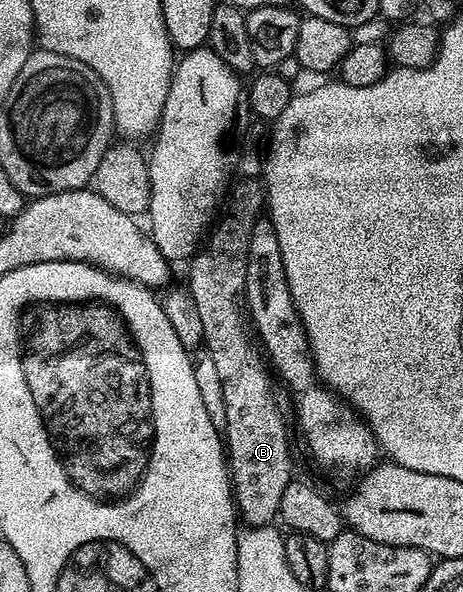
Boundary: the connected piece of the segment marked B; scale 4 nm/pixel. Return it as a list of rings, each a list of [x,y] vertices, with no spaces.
[[[242,179],[239,182],[238,186],[235,184],[229,190],[226,214],[224,209],[222,222],[221,217],[217,222],[218,230],[216,225],[205,244],[189,258],[188,290],[200,313],[205,352],[216,365],[224,393],[227,420],[224,452],[237,512],[243,522],[268,525],[278,517],[280,495],[284,495],[284,487],[288,487],[292,480],[290,445],[286,439],[282,415],[270,394],[270,381],[266,378],[268,371],[263,358],[248,329],[246,334],[242,326],[244,309],[239,301],[246,292],[248,243],[255,221],[263,216],[267,204],[266,190],[263,182],[258,179]]]

